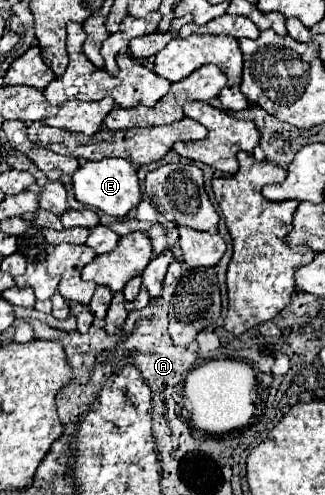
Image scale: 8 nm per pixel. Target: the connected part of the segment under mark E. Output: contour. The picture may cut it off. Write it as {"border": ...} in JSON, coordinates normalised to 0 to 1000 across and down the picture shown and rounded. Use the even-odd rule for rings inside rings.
{"border":[[[320,319],[308,327],[265,327],[228,347],[228,396],[240,408],[314,424],[338,436],[388,436],[412,416],[425,416],[425,356],[418,339],[382,319]]]}

